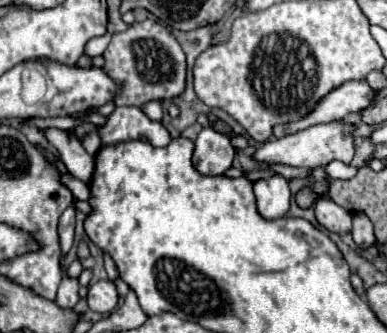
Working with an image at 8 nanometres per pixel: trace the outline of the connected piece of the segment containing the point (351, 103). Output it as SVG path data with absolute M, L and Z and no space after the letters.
M346 81L322 97L316 107L300 121L276 125L274 137L284 137L318 123L342 121L346 115L366 109L366 105L370 105L370 89L366 89L366 81Z

